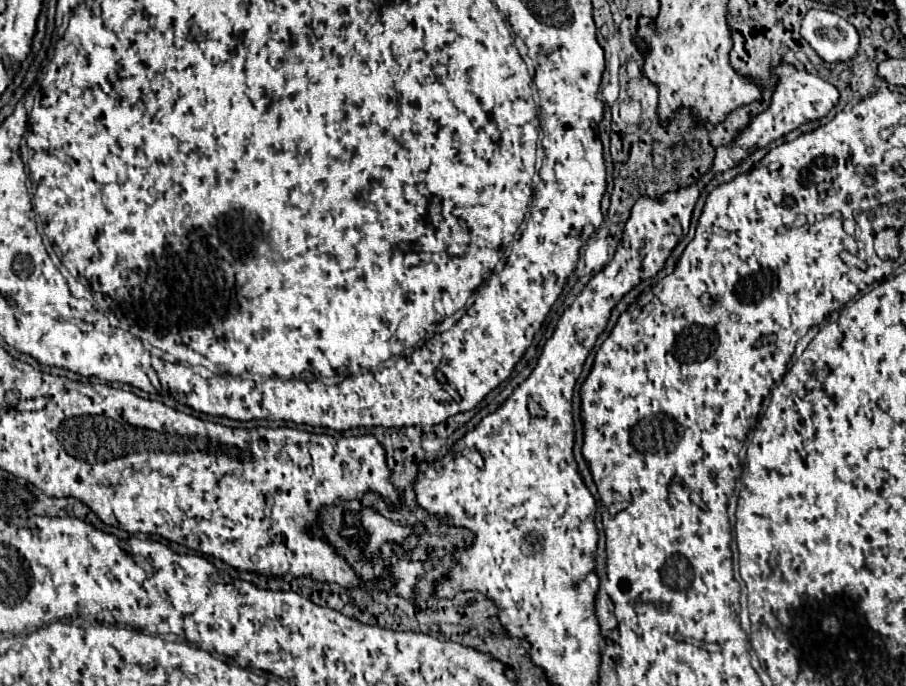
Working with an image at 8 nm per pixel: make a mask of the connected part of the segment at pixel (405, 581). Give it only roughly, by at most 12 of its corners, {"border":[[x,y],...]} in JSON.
{"border":[[398,559],[392,593],[410,597],[416,579],[424,571],[422,563]]}

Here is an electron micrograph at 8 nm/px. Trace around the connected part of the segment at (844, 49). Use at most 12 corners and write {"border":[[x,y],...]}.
{"border":[[830,11],[806,13],[800,33],[828,63],[858,49],[856,29]]}

